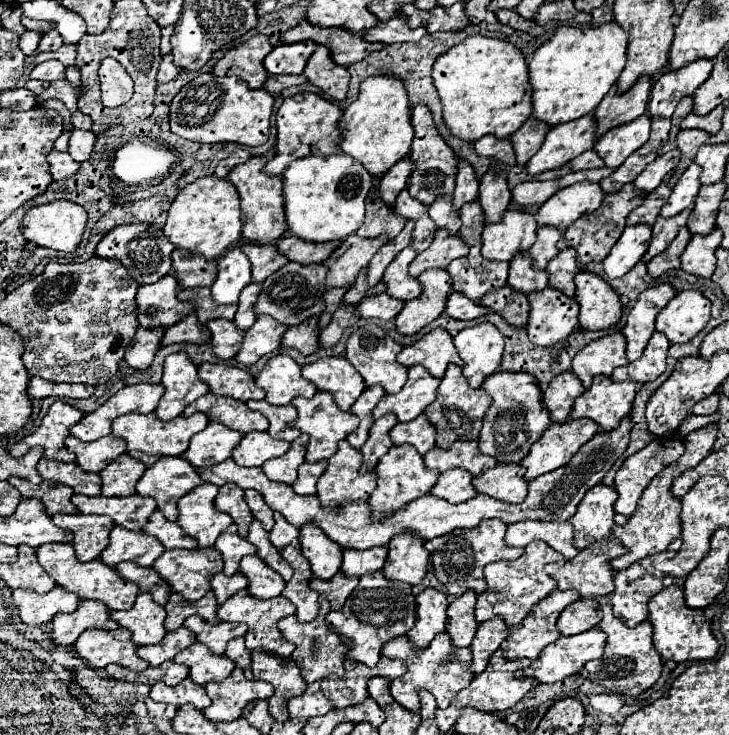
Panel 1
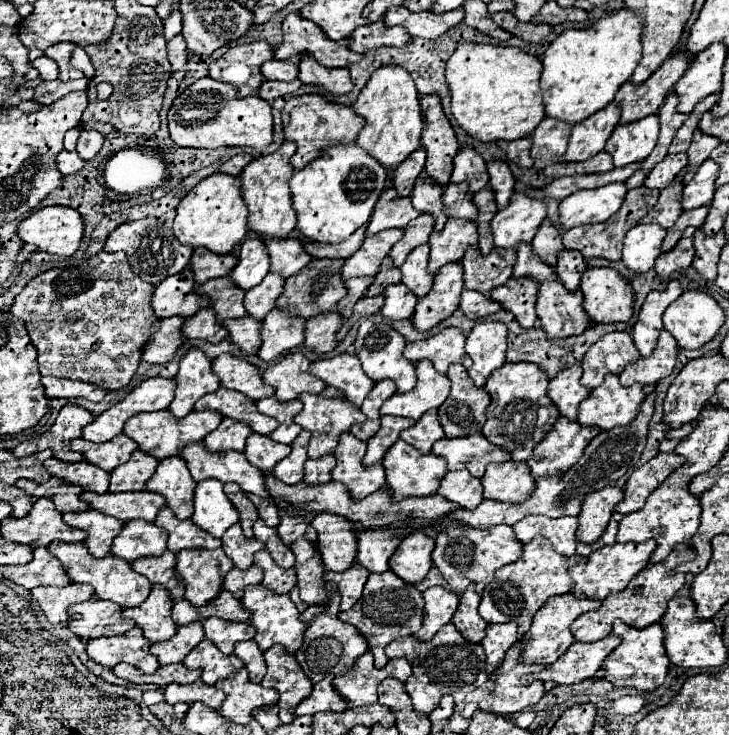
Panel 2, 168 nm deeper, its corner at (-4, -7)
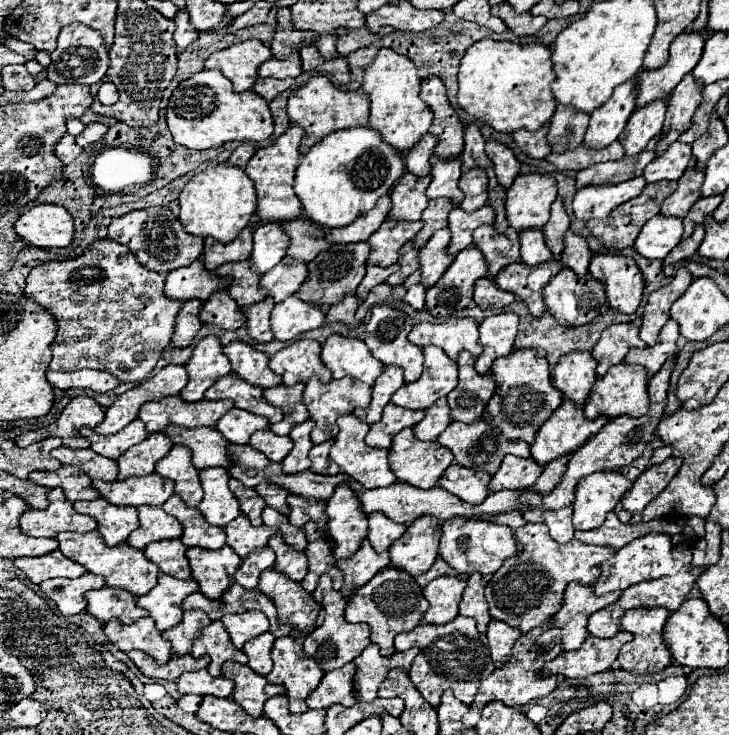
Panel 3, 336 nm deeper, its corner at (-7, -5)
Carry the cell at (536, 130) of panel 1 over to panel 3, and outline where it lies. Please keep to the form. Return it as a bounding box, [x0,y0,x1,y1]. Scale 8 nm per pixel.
[548,105,588,153]

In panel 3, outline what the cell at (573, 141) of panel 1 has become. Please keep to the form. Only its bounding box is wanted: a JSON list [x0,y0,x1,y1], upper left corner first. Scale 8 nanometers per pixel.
[582,79,636,149]

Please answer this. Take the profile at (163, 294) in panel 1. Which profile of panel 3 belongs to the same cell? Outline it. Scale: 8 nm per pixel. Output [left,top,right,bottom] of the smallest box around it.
[164,259,230,301]

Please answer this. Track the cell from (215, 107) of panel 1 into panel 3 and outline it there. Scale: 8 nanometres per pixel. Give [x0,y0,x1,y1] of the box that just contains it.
[166,69,274,149]

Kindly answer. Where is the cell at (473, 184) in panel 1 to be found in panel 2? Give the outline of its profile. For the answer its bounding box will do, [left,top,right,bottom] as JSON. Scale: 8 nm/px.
[451,145,489,195]

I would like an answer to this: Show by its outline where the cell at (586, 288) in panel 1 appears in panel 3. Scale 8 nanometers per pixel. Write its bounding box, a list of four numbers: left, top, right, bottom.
[590,255,644,313]

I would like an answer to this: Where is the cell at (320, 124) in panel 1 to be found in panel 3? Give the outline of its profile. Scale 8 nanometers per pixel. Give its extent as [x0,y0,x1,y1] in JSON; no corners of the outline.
[288,75,370,155]

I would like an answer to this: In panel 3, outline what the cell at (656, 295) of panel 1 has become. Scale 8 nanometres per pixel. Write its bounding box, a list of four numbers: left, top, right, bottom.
[640,267,692,345]

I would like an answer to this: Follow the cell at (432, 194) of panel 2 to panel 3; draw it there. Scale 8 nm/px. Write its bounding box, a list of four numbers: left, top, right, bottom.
[426,159,464,203]

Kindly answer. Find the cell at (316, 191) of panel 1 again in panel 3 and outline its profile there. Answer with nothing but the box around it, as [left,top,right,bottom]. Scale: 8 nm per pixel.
[294,129,402,229]

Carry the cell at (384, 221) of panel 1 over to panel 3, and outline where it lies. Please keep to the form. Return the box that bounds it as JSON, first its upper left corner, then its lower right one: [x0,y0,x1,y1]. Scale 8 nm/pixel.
[388,173,430,221]

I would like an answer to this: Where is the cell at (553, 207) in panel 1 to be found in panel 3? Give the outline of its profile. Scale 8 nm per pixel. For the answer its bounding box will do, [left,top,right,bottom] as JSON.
[572,177,646,221]

